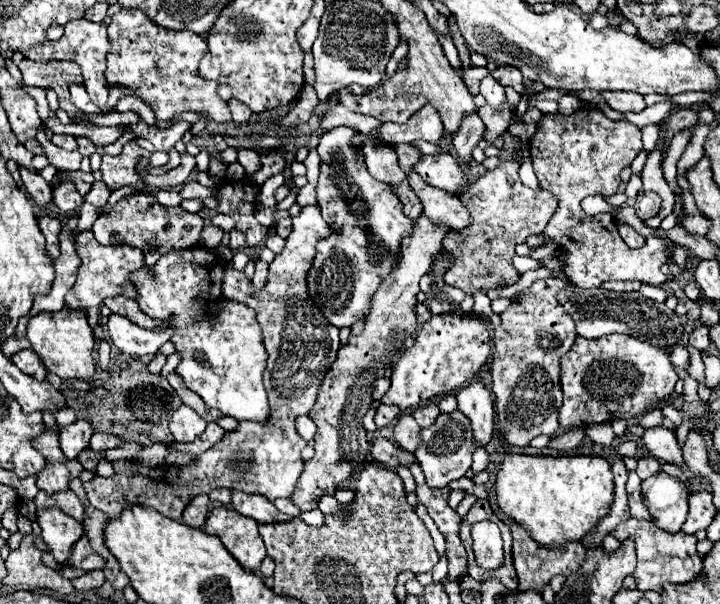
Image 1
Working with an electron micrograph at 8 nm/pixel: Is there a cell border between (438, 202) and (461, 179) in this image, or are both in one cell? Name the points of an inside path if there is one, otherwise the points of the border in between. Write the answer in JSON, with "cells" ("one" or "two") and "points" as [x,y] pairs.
{"cells":"two","points":[[414,167],[416,173],[419,173],[420,177],[430,185],[452,193],[452,195],[457,195]]}

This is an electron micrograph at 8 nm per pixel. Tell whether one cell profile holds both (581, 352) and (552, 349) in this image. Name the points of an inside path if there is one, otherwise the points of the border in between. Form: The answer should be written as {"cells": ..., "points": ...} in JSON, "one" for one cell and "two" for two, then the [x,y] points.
{"cells":"two","points":[[561,429],[558,421],[559,410],[563,403],[562,384],[560,383],[562,374],[561,360],[570,351],[579,336]]}

